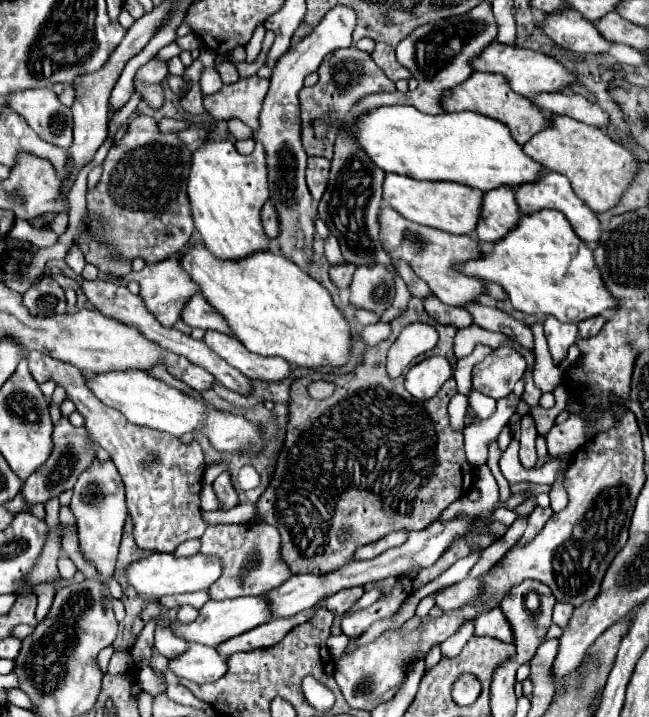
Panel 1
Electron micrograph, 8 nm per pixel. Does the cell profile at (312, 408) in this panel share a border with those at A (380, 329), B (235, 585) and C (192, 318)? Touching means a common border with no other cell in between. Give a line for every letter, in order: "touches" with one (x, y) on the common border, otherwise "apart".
A: touches (384, 339)
B: touches (280, 545)
C: apart

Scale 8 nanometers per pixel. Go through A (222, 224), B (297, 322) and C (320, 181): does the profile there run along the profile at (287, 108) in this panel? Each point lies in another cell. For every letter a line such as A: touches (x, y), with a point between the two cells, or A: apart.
A: touches (266, 166)
B: touches (290, 260)
C: touches (306, 181)

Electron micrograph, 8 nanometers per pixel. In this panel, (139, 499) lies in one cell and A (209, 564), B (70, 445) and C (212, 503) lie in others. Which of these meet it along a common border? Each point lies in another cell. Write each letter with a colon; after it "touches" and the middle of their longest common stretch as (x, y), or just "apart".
A: touches (161, 552)
B: touches (88, 437)
C: touches (199, 498)

